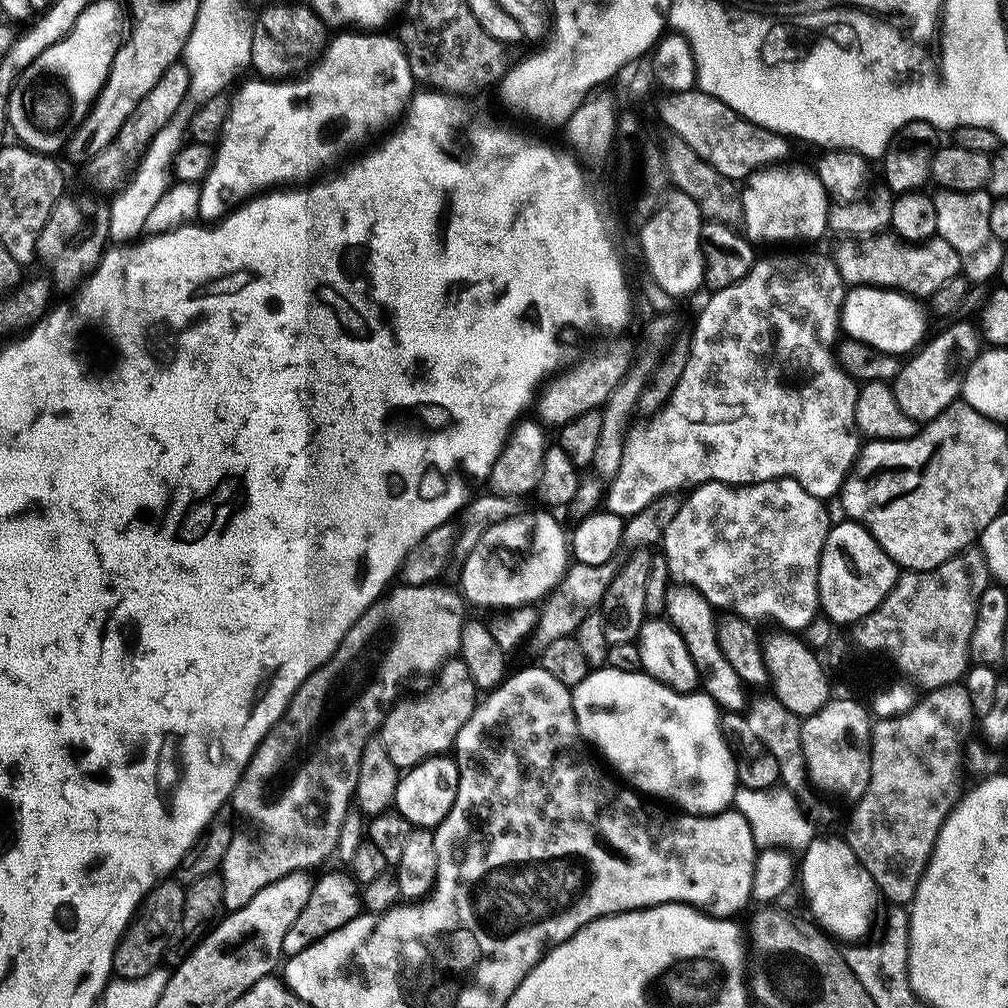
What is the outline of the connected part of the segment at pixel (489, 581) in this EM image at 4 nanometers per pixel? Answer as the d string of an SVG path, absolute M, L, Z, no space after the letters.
M524 510L519 516L485 528L474 547L467 549L458 588L469 605L517 610L535 605L555 591L568 570L570 540L551 511L540 511L544 512Z

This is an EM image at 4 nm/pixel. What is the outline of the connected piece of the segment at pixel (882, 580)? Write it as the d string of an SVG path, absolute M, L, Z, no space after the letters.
M847 518L841 521L841 524L833 523L829 527L826 542L822 546L822 558L818 566L818 594L823 615L833 625L855 626L878 607L886 594L890 594L896 584L898 565L861 524Z

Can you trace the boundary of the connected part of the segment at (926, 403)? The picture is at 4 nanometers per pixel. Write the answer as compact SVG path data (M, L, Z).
M957 319L956 324L944 328L936 337L920 345L901 363L900 372L891 381L894 398L906 418L923 426L938 418L964 391L964 375L982 351L982 332L971 319Z

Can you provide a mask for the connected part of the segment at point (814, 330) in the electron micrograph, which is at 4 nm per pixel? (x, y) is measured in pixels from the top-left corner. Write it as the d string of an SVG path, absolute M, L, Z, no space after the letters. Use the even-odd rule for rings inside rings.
M792 252L789 256L763 256L757 259L751 270L734 286L715 289L712 297L704 304L700 317L696 320L696 333L688 344L688 361L686 370L682 370L682 378L678 378L678 386L674 386L674 394L670 394L664 408L653 416L644 429L633 427L628 439L624 441L622 466L616 476L610 480L610 499L607 501L607 511L625 518L638 514L655 500L671 497L679 488L691 490L702 484L757 484L767 480L777 480L785 476L796 480L802 487L814 494L818 499L827 501L828 496L835 497L844 486L844 480L852 471L857 456L860 455L862 437L856 431L854 418L854 402L858 391L857 381L847 376L836 360L835 351L828 348L827 340L840 328L840 307L844 304L846 285L840 277L840 271L831 255L823 256L820 252Z

